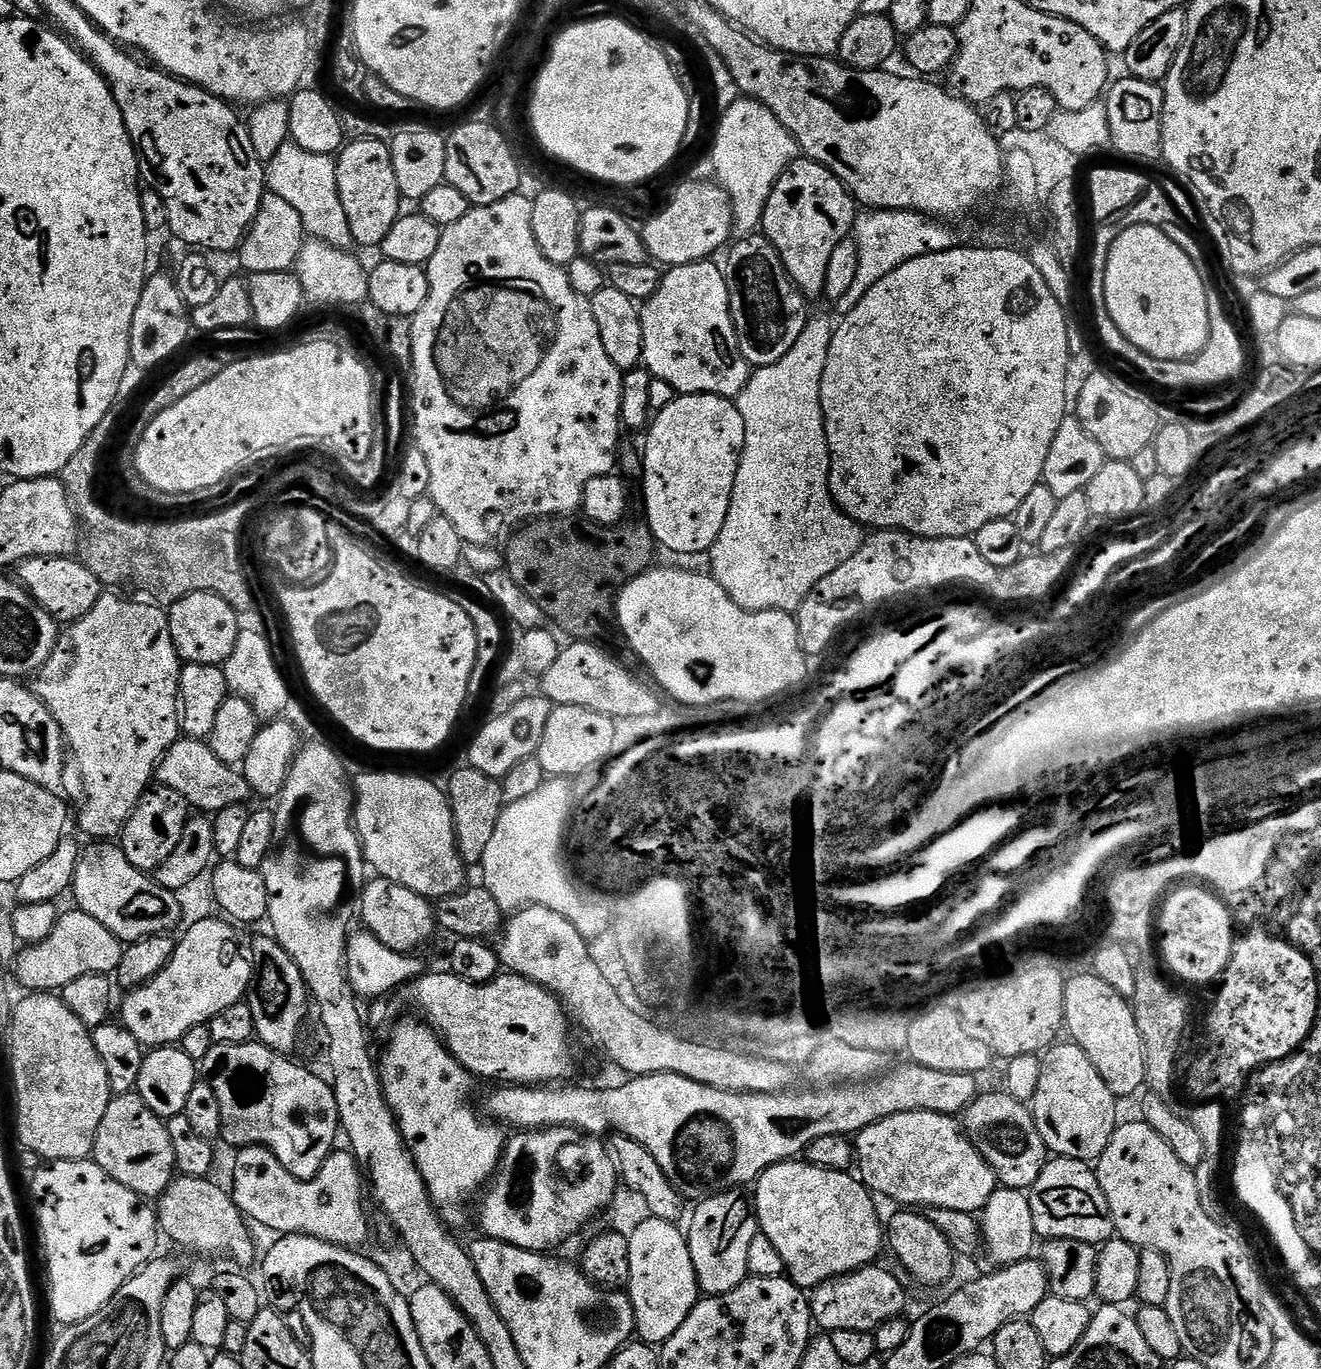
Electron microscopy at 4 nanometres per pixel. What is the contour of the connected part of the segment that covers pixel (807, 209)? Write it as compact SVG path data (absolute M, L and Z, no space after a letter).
M807 158L793 160L772 187L764 207L762 234L772 243L786 274L805 297L823 293L826 262L830 262L834 246L849 239L857 215L857 201L840 179L826 166Z

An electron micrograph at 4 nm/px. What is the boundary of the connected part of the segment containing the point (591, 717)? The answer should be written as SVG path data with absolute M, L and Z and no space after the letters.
M582 706L553 707L546 722L546 730L542 730L540 748L535 754L536 759L542 762L545 777L575 778L574 776L590 771L595 764L603 765L613 755L612 747L616 744L615 727L617 725L612 717L586 710Z

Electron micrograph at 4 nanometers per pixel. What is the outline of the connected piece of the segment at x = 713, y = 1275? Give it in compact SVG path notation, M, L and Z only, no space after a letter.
M733 1190L699 1201L695 1205L692 1225L686 1228L694 1274L705 1297L726 1294L749 1277L746 1253L750 1250L750 1242L758 1235L758 1225L749 1201L747 1204L740 1195Z

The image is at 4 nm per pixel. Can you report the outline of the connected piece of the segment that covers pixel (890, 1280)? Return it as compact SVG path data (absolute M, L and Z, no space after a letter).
M880 1267L860 1268L811 1289L810 1303L815 1327L828 1334L838 1330L873 1333L878 1326L882 1326L882 1322L897 1319L903 1313L900 1311L903 1310L908 1296L895 1274Z

